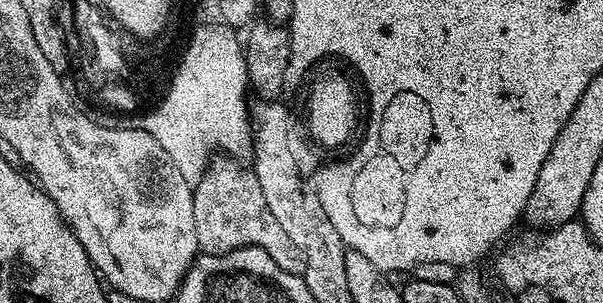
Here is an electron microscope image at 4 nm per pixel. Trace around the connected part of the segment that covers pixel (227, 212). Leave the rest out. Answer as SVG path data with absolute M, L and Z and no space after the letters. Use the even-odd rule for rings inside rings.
M229 155L214 156L205 168L205 174L193 186L198 250L202 254L219 255L254 245L267 251L267 255L271 255L271 259L275 259L283 271L304 274L305 256L287 235L287 231L279 227L275 215L271 215L263 187L259 187L259 179L252 168L245 166L244 169L241 164L240 160Z

